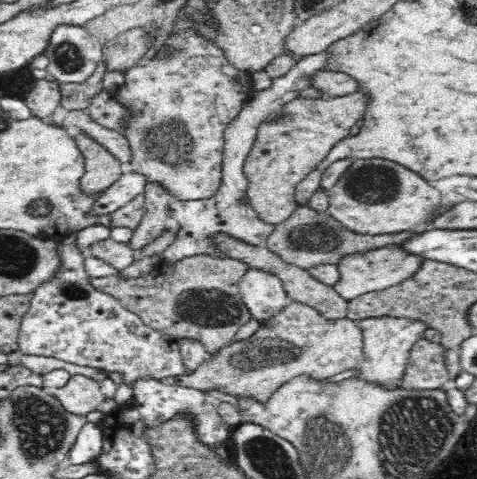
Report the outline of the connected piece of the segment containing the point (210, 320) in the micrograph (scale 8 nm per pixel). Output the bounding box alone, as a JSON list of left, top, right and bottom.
[88,255,251,358]

